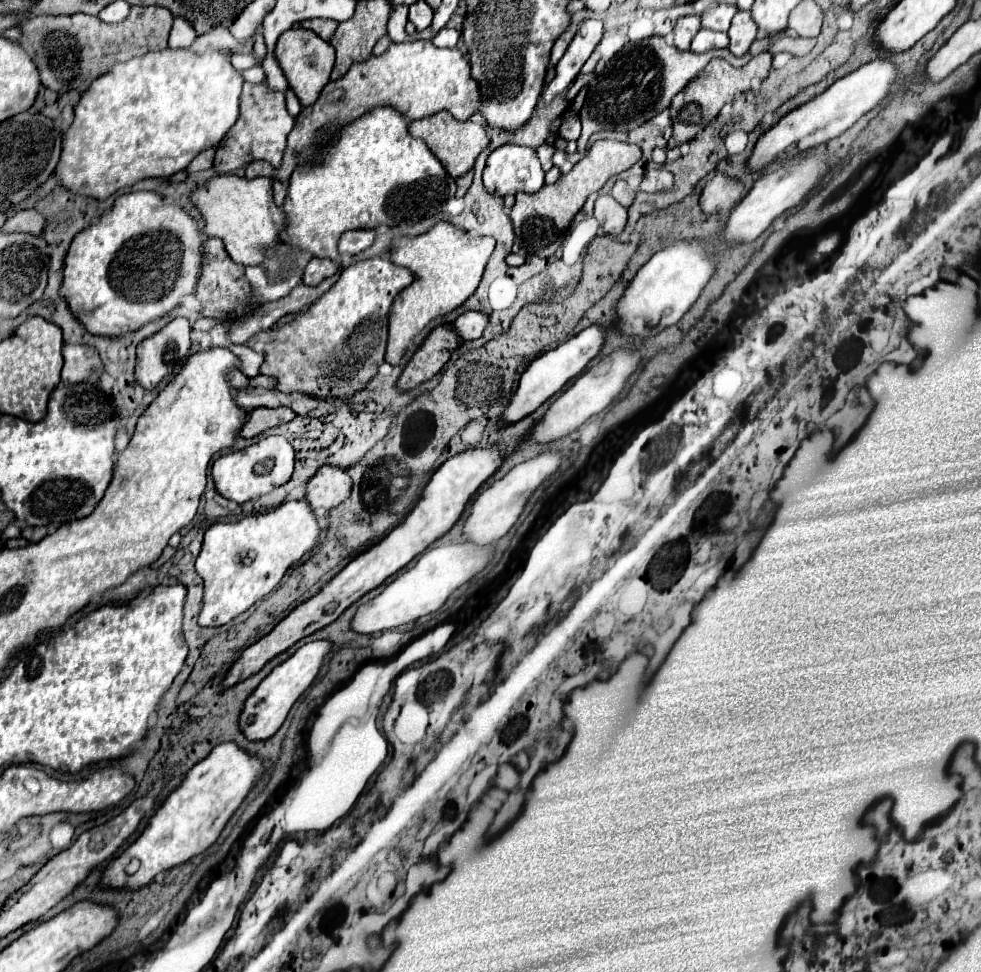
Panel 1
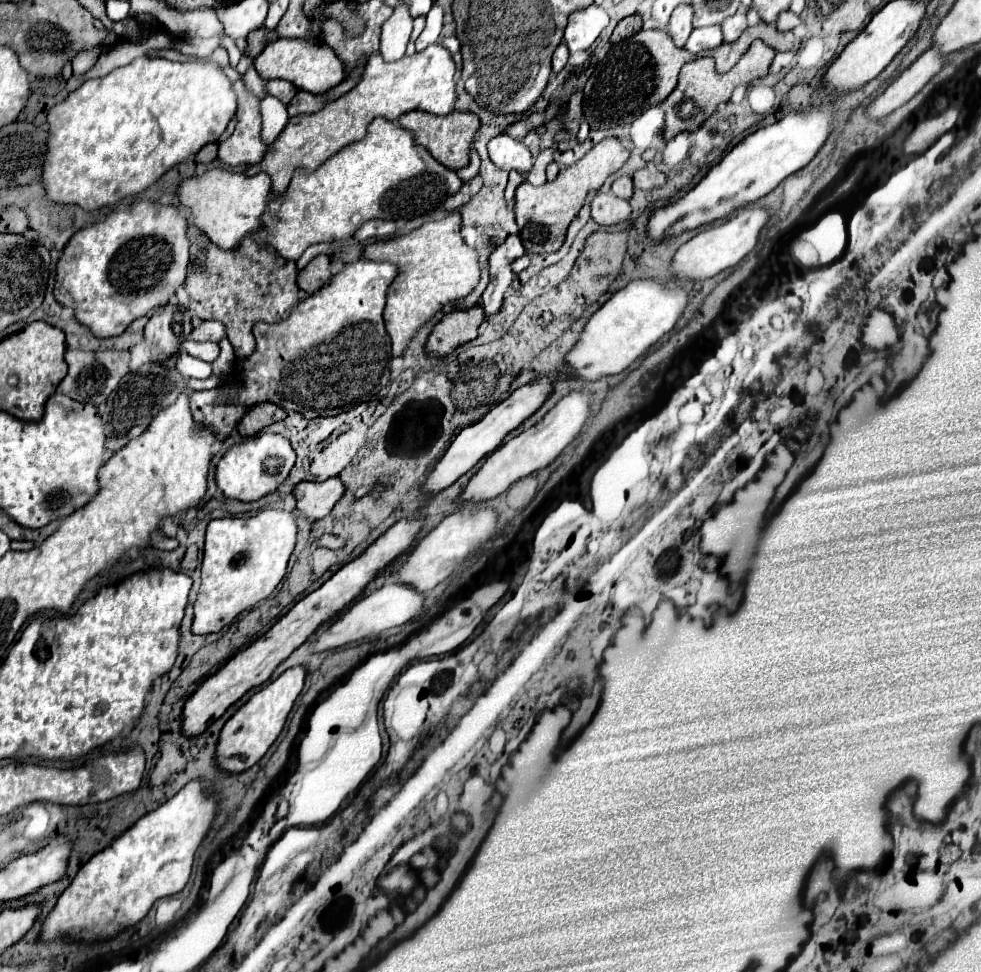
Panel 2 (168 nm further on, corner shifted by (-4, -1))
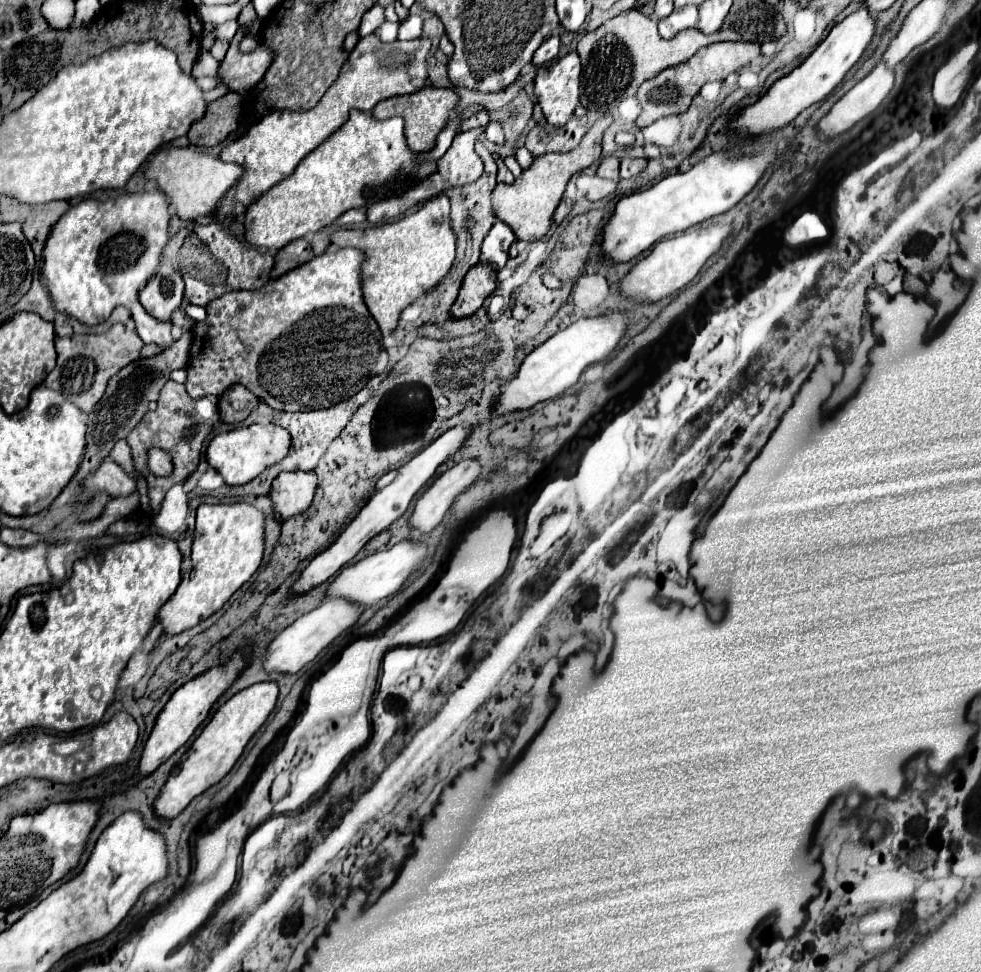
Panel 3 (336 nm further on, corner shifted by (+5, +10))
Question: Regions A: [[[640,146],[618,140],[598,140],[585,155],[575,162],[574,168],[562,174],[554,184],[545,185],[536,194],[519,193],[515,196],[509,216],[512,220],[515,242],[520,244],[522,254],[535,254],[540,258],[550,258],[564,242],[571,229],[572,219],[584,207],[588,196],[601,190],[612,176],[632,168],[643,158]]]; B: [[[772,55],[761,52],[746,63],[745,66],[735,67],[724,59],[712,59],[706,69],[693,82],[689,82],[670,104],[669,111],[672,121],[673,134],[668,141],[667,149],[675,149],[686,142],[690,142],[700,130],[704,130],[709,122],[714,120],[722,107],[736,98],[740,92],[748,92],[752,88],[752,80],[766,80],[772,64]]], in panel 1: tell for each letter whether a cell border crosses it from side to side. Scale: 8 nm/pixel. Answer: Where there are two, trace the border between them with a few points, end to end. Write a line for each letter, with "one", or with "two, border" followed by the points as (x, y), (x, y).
A: one
B: one

